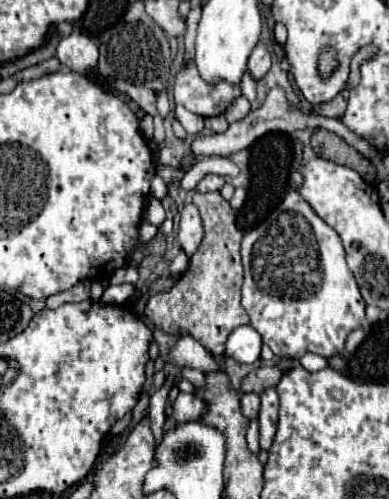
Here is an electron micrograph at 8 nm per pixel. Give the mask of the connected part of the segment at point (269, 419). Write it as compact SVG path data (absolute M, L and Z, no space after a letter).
M268 387L260 393L258 421L260 421L260 447L268 451L278 423L278 393L274 387Z

